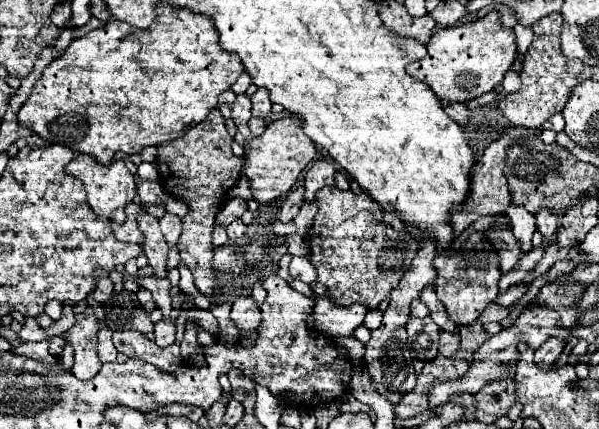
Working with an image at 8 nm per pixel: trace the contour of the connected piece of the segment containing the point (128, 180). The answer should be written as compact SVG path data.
M77 153L77 157L67 165L67 173L83 181L87 191L87 201L97 215L107 217L119 225L125 223L125 205L131 203L135 197L135 175L125 167L123 161L113 161L111 165L105 167L97 163L93 156Z

